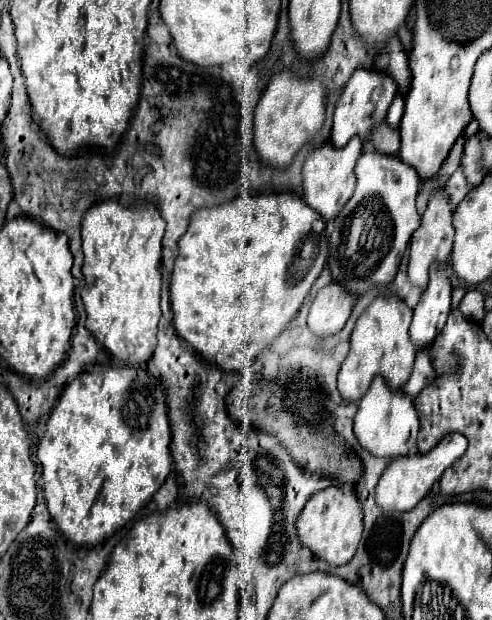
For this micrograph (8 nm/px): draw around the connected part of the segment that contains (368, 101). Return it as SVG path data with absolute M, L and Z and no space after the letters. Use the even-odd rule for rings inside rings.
M357 68L351 76L351 80L347 82L347 86L343 88L337 106L335 106L335 116L333 116L333 132L331 132L331 142L333 146L341 148L349 142L349 138L353 138L355 134L359 134L363 140L367 140L371 126L375 126L377 122L385 120L387 108L391 104L391 100L395 98L399 86L393 80L393 76L389 76L387 72L379 72L379 70L365 70L365 68Z

